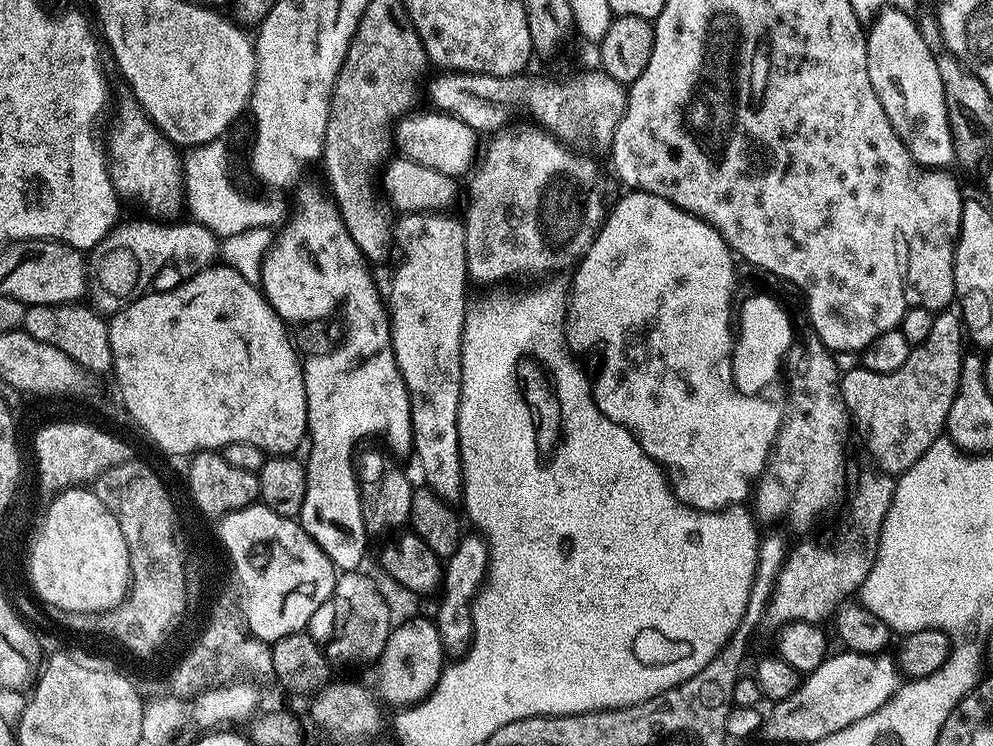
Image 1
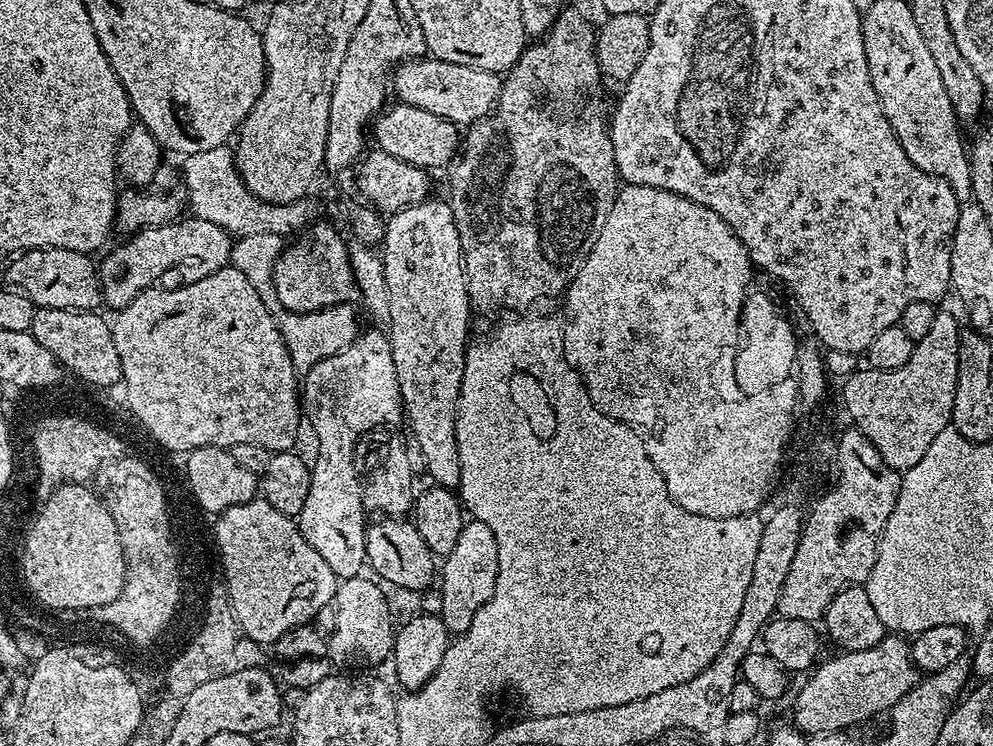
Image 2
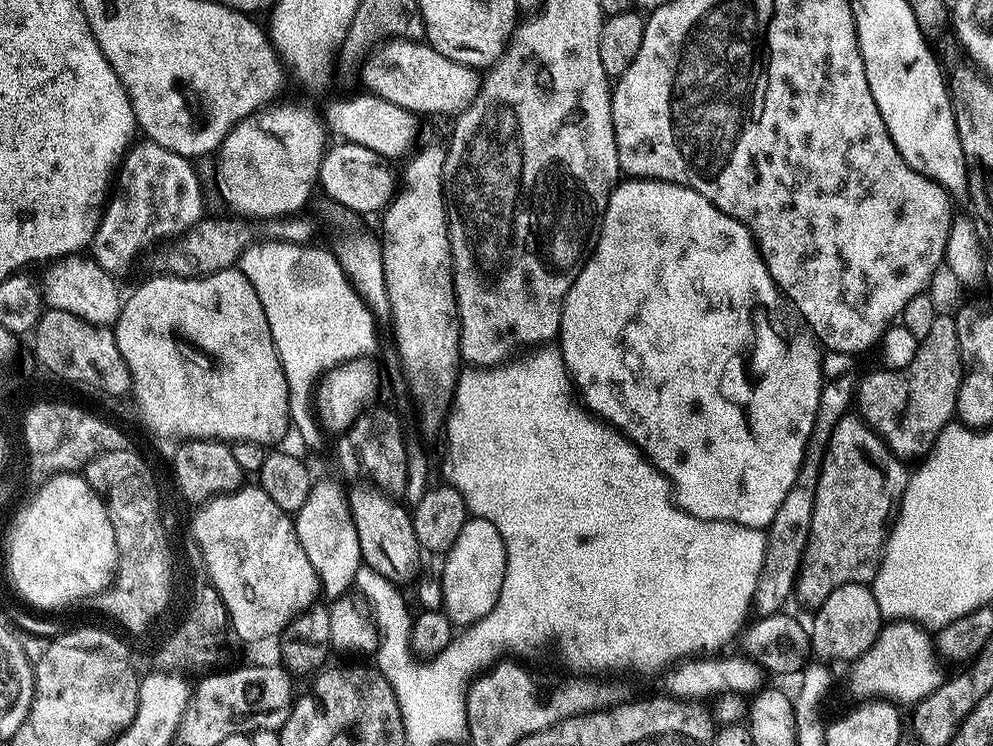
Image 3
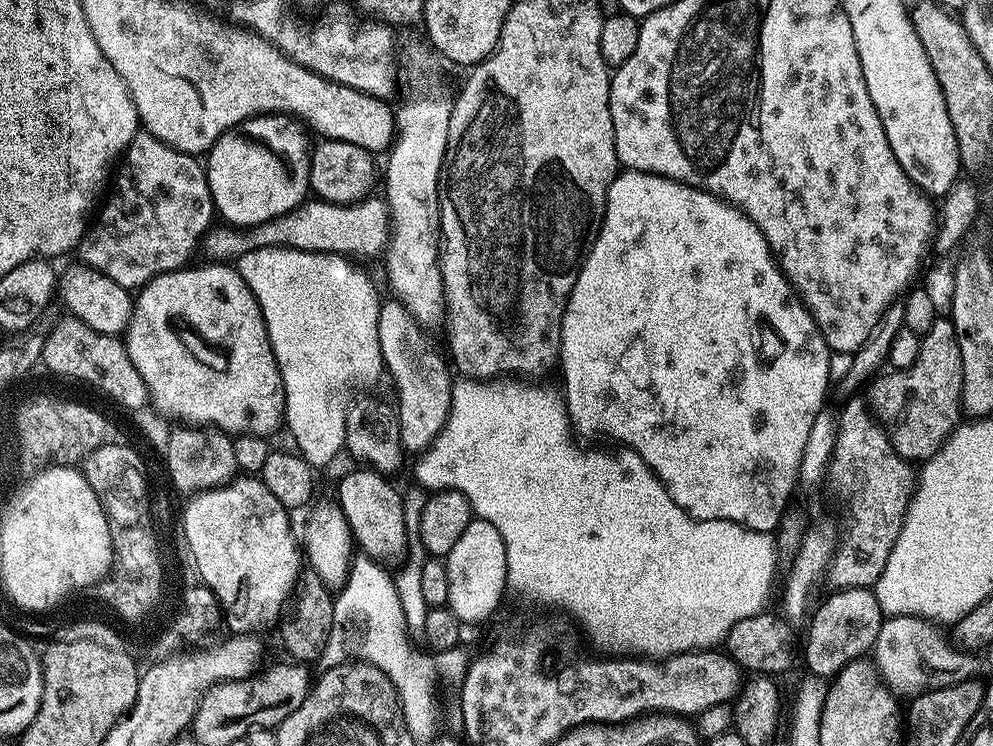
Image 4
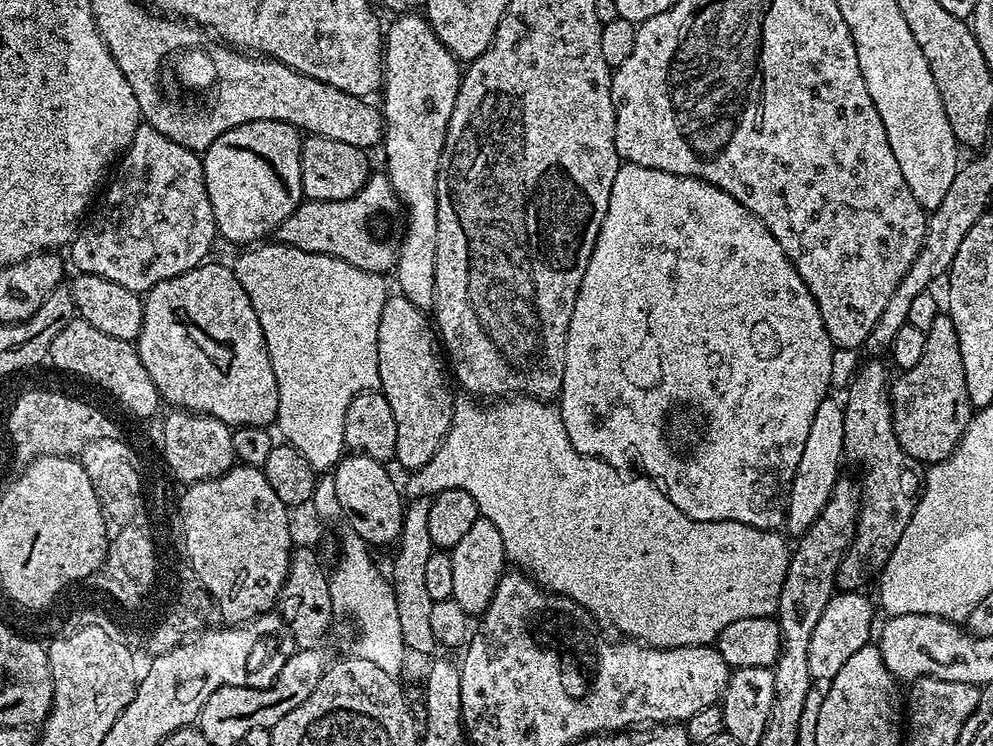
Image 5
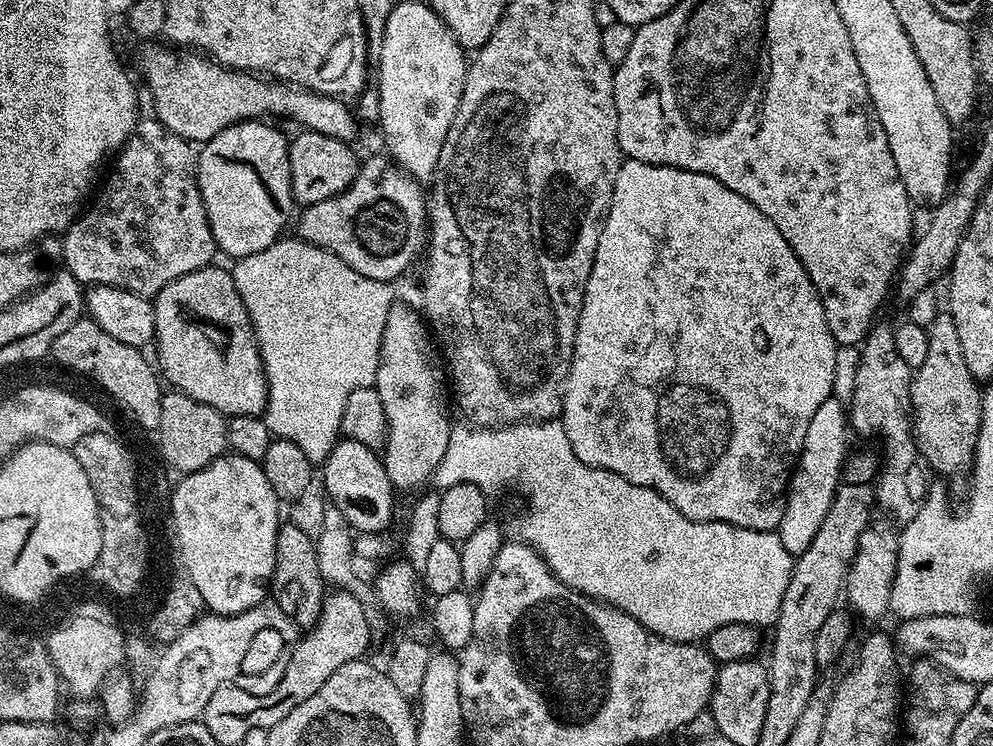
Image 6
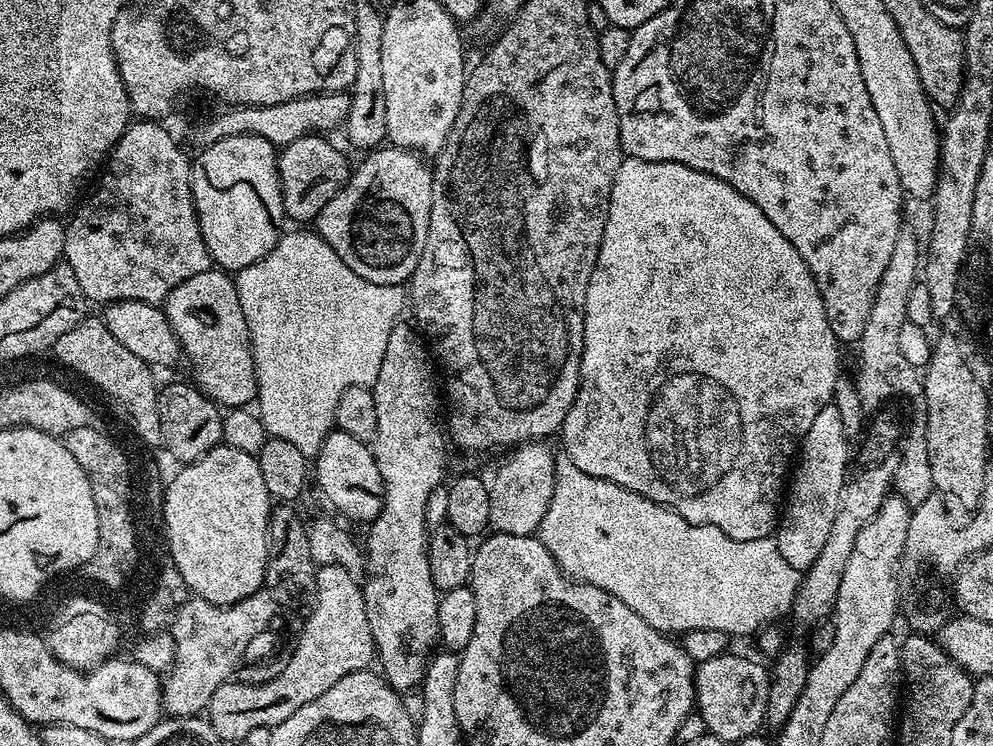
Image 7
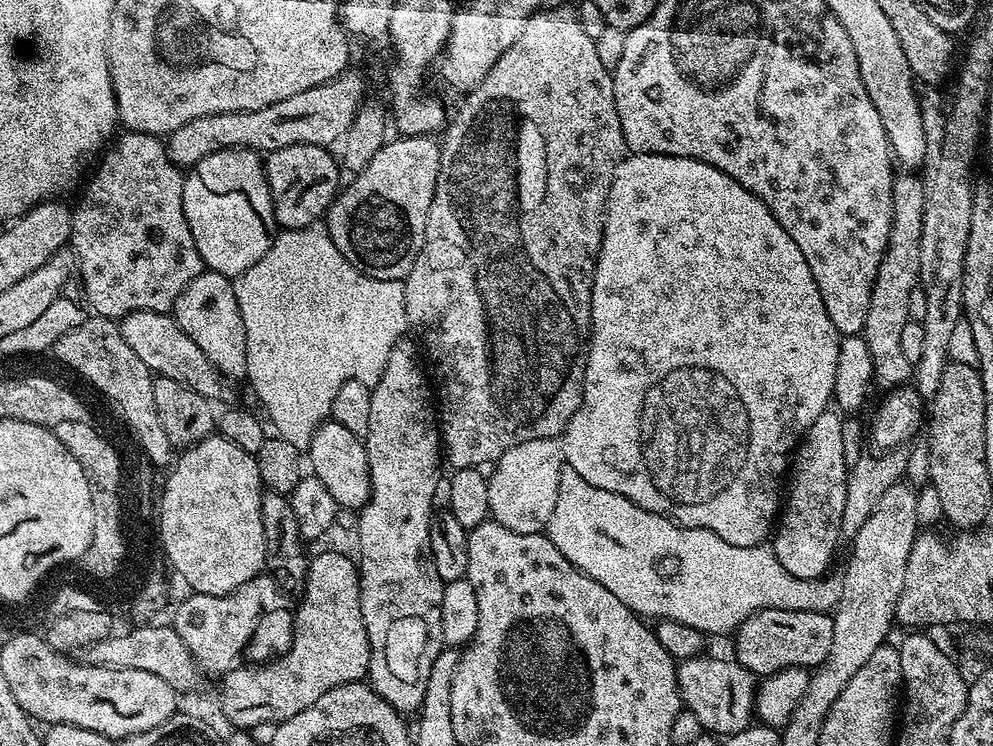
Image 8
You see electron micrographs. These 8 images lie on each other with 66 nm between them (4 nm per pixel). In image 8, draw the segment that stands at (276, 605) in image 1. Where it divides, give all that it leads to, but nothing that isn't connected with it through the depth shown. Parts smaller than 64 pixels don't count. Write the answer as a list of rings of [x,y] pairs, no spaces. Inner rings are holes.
[[[213,434],[193,448],[183,449],[170,471],[158,505],[158,541],[171,571],[176,571],[192,592],[211,596],[230,594],[261,575],[266,545],[262,534],[262,485],[255,455],[234,446],[225,436]]]

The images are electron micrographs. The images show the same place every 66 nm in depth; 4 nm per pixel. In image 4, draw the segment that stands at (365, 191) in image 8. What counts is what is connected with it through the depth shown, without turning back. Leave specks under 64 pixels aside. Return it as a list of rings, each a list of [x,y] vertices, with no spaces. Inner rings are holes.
[[[312,198],[278,218],[261,224],[253,224],[247,230],[240,226],[223,226],[224,228],[212,226],[203,237],[202,252],[204,248],[205,254],[208,255],[207,259],[212,262],[235,262],[242,254],[259,248],[293,248],[303,252],[331,252],[346,256],[350,255],[350,252],[379,255],[383,253],[388,243],[390,221],[387,203],[383,199],[376,199],[369,198],[359,204],[329,204],[319,198]]]

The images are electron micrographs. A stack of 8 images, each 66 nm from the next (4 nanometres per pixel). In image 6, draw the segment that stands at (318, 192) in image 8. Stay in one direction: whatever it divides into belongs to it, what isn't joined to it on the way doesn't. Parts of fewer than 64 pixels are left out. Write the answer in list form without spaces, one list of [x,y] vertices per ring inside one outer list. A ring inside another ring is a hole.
[[[307,130],[297,131],[297,136],[291,137],[288,145],[288,157],[290,158],[290,170],[292,171],[292,198],[297,205],[307,206],[326,202],[326,198],[334,198],[338,193],[344,192],[352,185],[358,171],[358,159],[352,153],[351,143],[335,140],[326,134],[318,134]]]

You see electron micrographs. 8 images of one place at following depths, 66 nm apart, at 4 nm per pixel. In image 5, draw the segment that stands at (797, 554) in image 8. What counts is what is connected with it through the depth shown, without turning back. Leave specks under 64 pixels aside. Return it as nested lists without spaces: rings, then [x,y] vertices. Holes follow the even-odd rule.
[[[825,398],[814,414],[814,423],[810,425],[810,435],[806,438],[806,450],[802,450],[802,458],[796,467],[786,497],[786,528],[799,538],[818,518],[820,511],[832,493],[841,475],[840,464],[844,453],[844,405],[838,399]]]

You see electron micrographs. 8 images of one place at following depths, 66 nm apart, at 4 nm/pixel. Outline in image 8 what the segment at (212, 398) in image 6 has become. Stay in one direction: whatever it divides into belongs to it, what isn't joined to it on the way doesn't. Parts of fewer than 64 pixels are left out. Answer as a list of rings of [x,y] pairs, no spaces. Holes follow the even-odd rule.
[[[203,271],[194,282],[182,290],[176,300],[174,315],[178,326],[198,342],[202,354],[214,362],[220,375],[229,381],[244,380],[248,374],[246,366],[246,326],[238,310],[238,298],[234,294],[234,283],[229,277],[217,272]]]

